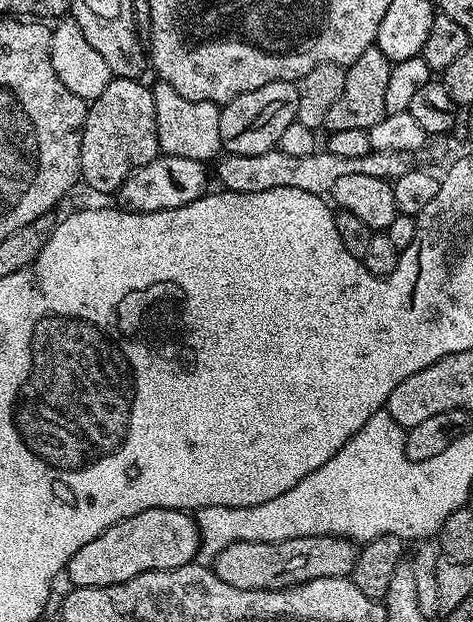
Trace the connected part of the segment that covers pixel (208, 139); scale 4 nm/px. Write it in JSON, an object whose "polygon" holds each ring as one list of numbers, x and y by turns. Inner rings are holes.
{"polygon":[[160,81,154,84,151,90,155,101,155,125,161,151,166,155,187,157,191,161,204,164,216,160,223,151,219,137,221,107,207,101,187,101,187,97,175,93,171,85]]}

